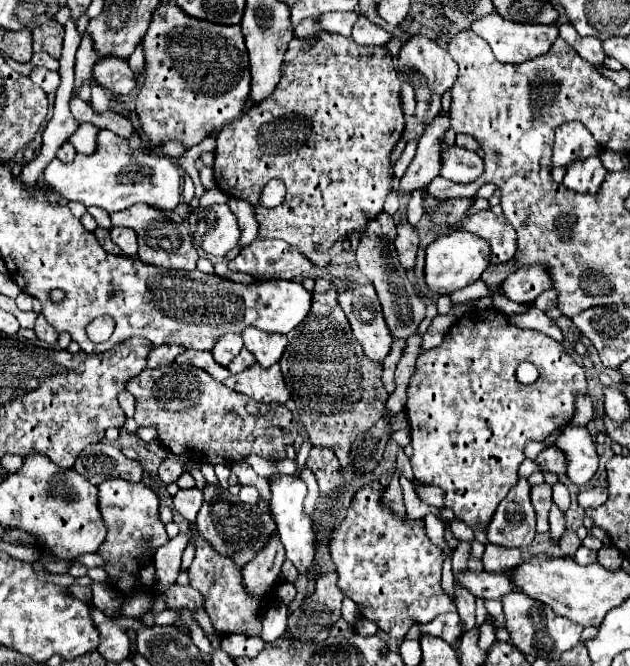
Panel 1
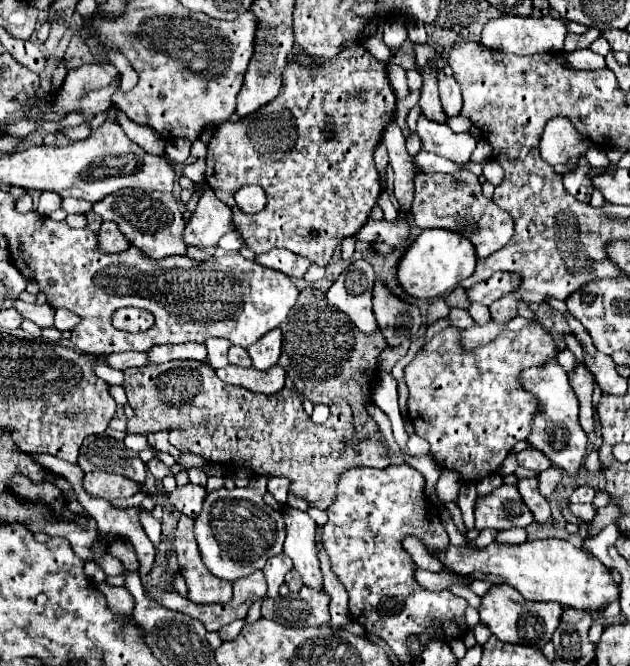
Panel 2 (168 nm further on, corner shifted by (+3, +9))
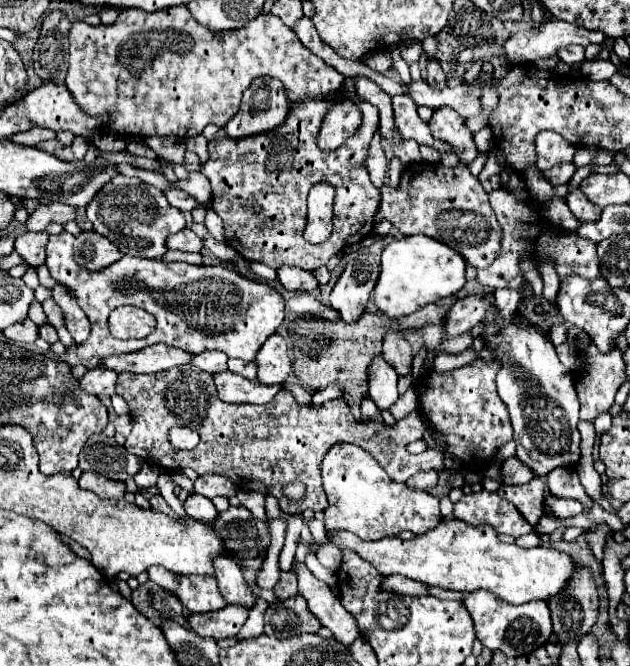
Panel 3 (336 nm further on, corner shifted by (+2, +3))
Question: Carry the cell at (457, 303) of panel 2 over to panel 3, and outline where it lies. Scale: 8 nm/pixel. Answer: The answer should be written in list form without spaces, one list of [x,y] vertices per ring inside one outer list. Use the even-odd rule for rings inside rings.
[[[429,304],[416,312],[396,320],[378,318],[376,314],[362,314],[356,322],[324,322],[312,316],[296,316],[284,322],[278,332],[286,338],[294,374],[306,390],[320,390],[328,384],[340,384],[344,388],[344,400],[352,408],[354,416],[360,414],[360,402],[368,394],[368,366],[376,354],[382,352],[382,334],[386,330],[402,330],[424,324],[443,324],[447,311],[436,304]]]

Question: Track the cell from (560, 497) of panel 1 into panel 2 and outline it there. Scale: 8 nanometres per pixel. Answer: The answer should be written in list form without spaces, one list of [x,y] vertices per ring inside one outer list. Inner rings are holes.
[[[570,504],[570,511],[576,517],[587,523],[591,523],[596,516],[596,508],[593,504]]]

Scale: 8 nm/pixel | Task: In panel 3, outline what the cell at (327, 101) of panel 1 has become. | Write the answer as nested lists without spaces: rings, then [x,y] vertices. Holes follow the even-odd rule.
[[[352,78],[346,80],[346,94],[362,106],[364,120],[358,134],[332,152],[324,152],[316,144],[320,122],[326,114],[326,102],[314,100],[292,106],[286,122],[270,134],[240,140],[216,136],[208,142],[210,158],[202,166],[202,174],[206,174],[212,184],[212,208],[224,220],[226,244],[244,260],[262,262],[274,270],[282,266],[298,266],[312,272],[326,266],[328,258],[336,256],[342,248],[362,242],[374,230],[380,192],[370,182],[364,162],[380,118],[372,104],[362,102],[356,96]],[[318,182],[328,182],[336,188],[332,236],[322,244],[310,244],[302,236],[306,228],[306,198],[310,188]],[[254,206],[262,206],[262,214],[256,214]]]

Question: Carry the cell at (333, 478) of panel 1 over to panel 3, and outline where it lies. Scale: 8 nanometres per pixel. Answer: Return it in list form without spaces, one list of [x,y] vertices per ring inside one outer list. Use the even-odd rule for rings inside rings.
[[[184,364],[184,366],[176,366],[170,370],[162,370],[158,374],[118,374],[118,382],[116,382],[116,394],[120,394],[128,406],[130,406],[130,416],[132,416],[132,434],[126,438],[124,448],[138,456],[140,460],[148,462],[148,464],[156,464],[160,468],[166,468],[166,472],[180,472],[180,468],[192,468],[198,474],[208,474],[208,472],[216,472],[222,476],[228,476],[228,480],[238,486],[240,490],[252,490],[252,492],[262,492],[262,494],[270,494],[276,496],[280,502],[280,510],[286,514],[302,514],[306,508],[310,510],[326,510],[326,492],[322,488],[322,478],[320,478],[320,462],[326,454],[326,450],[330,450],[330,446],[338,444],[338,442],[350,442],[350,444],[358,444],[360,448],[368,450],[378,464],[388,472],[388,476],[394,482],[406,482],[412,474],[420,472],[420,470],[442,470],[444,468],[444,454],[438,450],[426,450],[420,456],[412,456],[406,450],[408,442],[414,442],[418,438],[422,438],[422,434],[428,428],[428,422],[422,420],[422,412],[420,408],[416,408],[412,414],[408,414],[406,418],[398,420],[394,426],[386,426],[382,420],[362,420],[358,422],[352,412],[350,406],[346,404],[344,398],[336,398],[330,402],[324,402],[320,406],[302,406],[298,404],[290,392],[280,390],[273,400],[266,405],[254,404],[226,404],[218,398],[216,394],[216,386],[214,386],[214,378],[202,370],[198,370],[196,366]],[[172,426],[188,426],[192,430],[196,430],[200,434],[200,442],[196,448],[192,450],[176,450],[170,440],[168,440],[168,430]],[[300,480],[306,484],[306,496],[302,500],[288,500],[282,494],[282,486],[288,482]]]

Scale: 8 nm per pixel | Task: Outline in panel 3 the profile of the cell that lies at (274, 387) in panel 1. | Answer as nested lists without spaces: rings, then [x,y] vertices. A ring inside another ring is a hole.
[[[230,370],[214,374],[214,384],[220,400],[228,404],[268,404],[280,390],[280,386],[266,386],[260,380],[248,380]]]

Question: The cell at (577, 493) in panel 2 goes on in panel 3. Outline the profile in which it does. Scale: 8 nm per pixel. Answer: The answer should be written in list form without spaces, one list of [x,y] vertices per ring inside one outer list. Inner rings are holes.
[[[548,494],[544,498],[544,510],[554,516],[554,518],[570,518],[570,516],[576,516],[582,512],[582,504],[580,502],[574,502],[574,500],[564,500],[564,498],[556,498],[552,494]]]

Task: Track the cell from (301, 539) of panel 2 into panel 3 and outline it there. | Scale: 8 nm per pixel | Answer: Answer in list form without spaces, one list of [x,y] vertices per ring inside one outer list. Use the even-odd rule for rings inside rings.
[[[304,564],[298,570],[298,594],[306,598],[308,610],[320,620],[324,628],[332,632],[332,636],[350,646],[356,638],[360,638],[360,630],[354,622],[354,616],[344,610],[340,600],[332,594],[326,582],[320,582]]]

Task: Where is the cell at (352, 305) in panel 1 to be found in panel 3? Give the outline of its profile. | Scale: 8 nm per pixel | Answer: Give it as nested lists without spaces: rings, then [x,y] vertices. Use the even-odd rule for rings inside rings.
[[[354,252],[348,256],[346,268],[330,292],[330,304],[336,312],[340,312],[342,320],[356,322],[362,316],[378,274],[380,266],[374,254]]]

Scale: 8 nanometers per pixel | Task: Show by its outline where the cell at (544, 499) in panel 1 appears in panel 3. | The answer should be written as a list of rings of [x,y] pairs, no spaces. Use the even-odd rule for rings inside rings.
[[[532,478],[526,484],[520,486],[500,486],[498,492],[502,498],[506,498],[508,502],[512,502],[516,506],[516,510],[534,526],[538,524],[540,516],[542,516],[542,502],[544,502],[544,494],[546,494],[546,484],[542,478]]]

